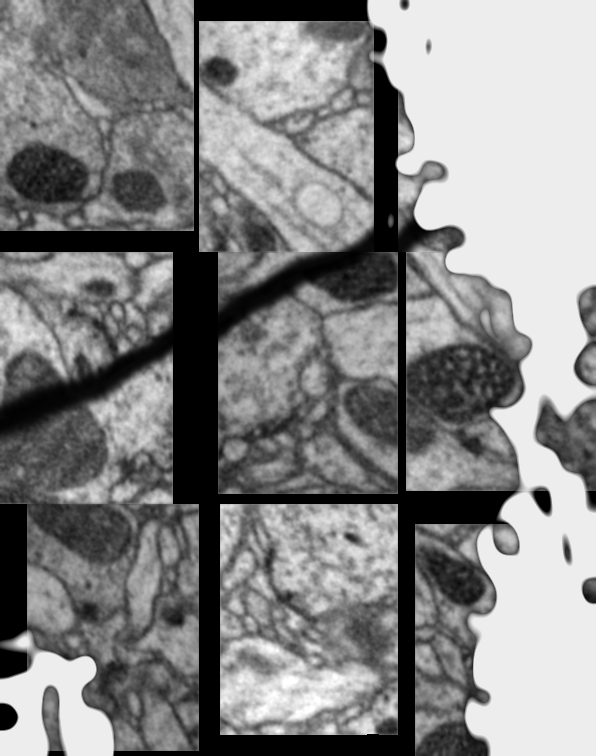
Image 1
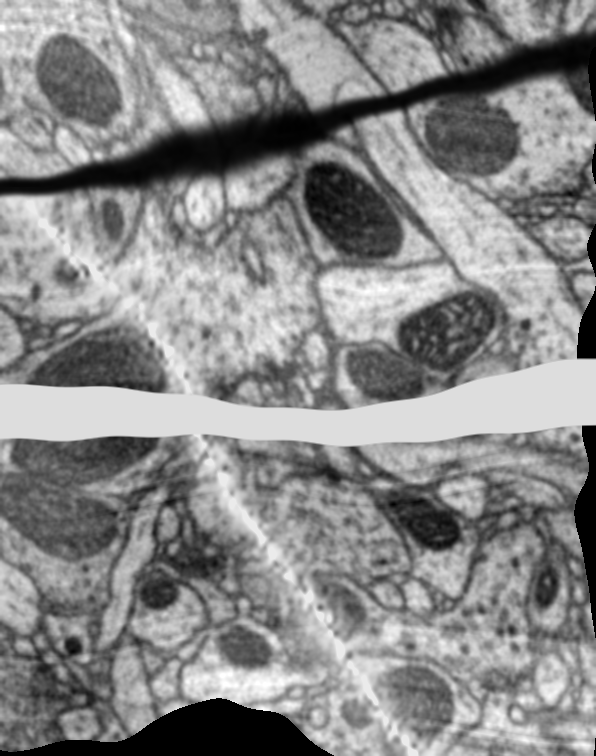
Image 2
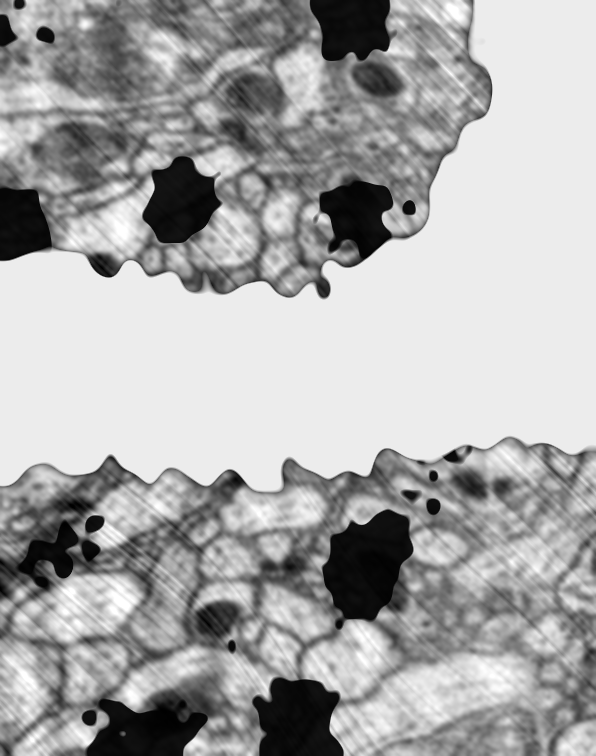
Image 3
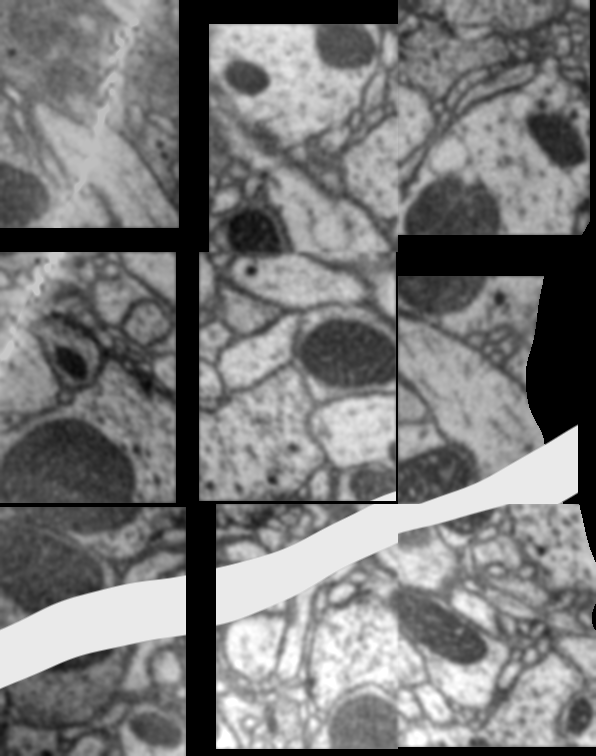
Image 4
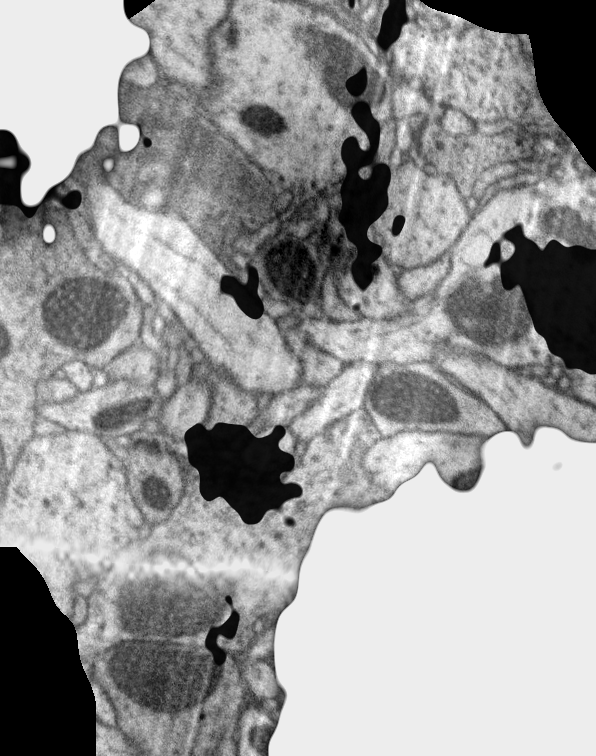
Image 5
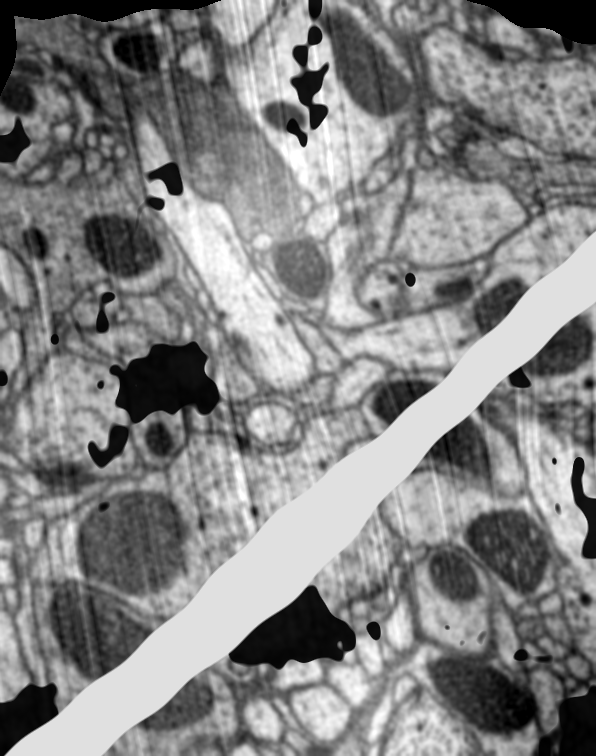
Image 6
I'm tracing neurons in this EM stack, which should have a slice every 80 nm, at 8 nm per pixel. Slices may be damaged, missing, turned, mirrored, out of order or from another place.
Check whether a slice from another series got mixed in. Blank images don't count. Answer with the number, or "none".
3

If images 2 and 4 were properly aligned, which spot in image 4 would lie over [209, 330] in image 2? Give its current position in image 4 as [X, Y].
[220, 473]

